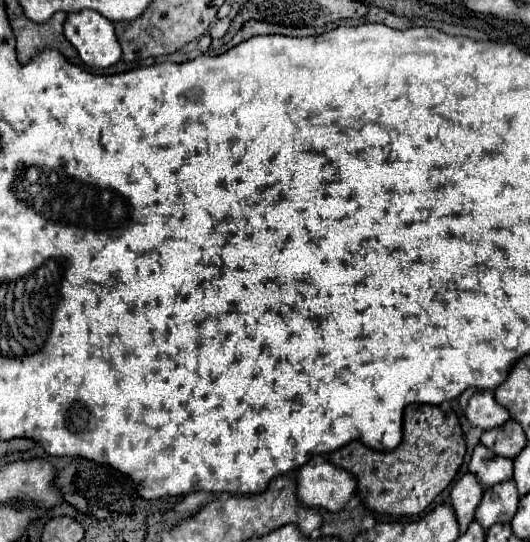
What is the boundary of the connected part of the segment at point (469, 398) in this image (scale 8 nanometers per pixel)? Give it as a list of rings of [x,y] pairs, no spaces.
[[[466,390],[460,398],[460,408],[468,422],[482,430],[500,428],[504,422],[510,420],[510,414],[494,400],[494,392],[490,390]]]

